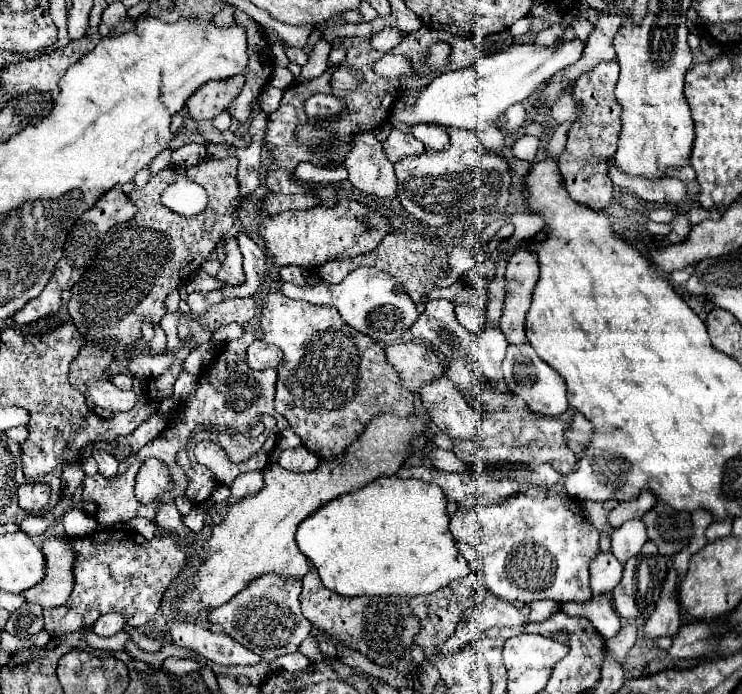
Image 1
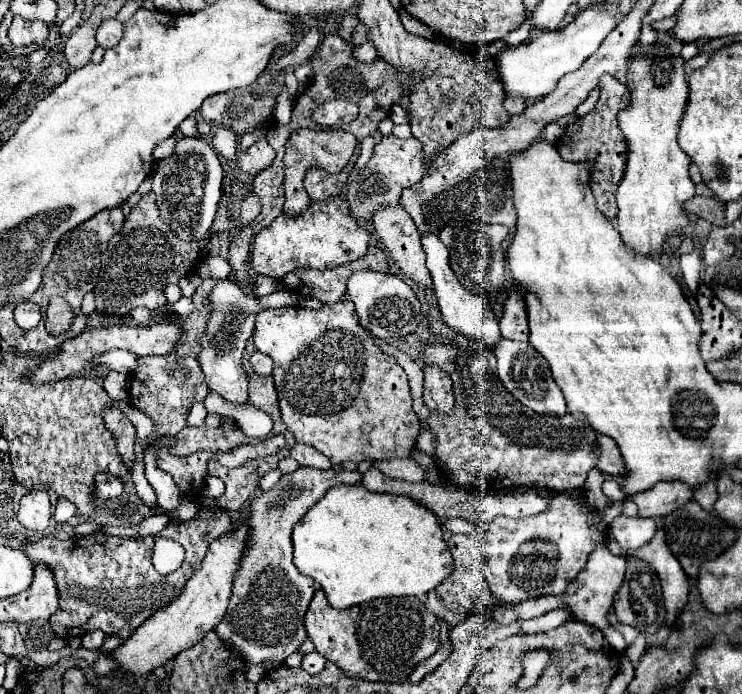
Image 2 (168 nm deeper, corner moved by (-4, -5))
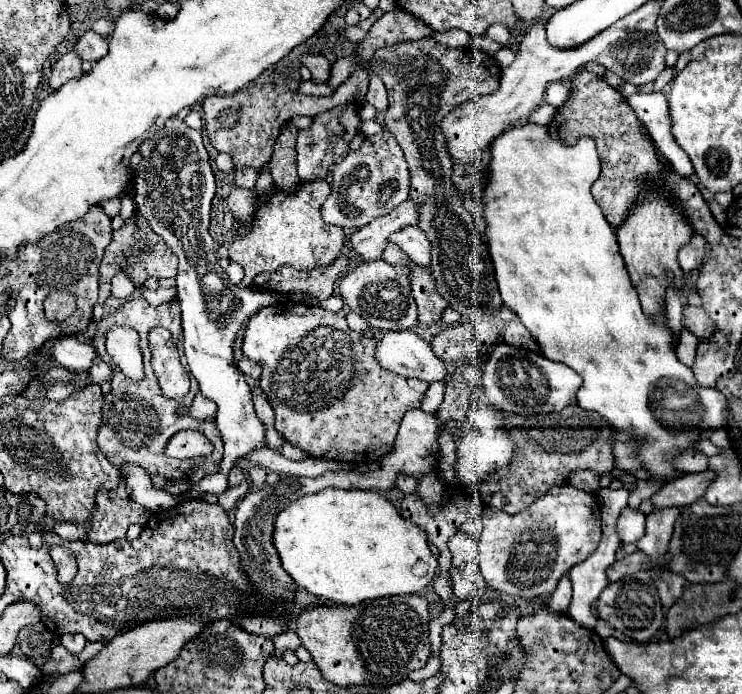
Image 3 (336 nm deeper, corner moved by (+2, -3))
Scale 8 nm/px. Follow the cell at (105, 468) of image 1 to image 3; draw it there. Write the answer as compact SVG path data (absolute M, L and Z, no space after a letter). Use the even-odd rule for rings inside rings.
M99 489L91 525L87 529L87 541L91 539L93 543L111 543L121 539L131 523L145 525L151 515L151 509L135 503L133 499L111 499L107 489Z

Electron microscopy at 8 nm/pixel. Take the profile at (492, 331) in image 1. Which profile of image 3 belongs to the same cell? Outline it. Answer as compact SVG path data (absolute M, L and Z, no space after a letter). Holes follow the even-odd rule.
M405 227L403 231L393 233L389 241L395 241L421 267L431 267L431 243L419 227Z

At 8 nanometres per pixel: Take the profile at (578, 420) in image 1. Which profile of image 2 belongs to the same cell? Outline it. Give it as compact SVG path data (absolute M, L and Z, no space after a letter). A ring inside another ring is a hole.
M599 435L597 439L599 439L597 447L601 451L601 457L597 461L597 469L601 469L605 475L611 475L611 477L623 477L625 463L621 461L621 453L617 449L617 443L613 439L609 439L607 435Z

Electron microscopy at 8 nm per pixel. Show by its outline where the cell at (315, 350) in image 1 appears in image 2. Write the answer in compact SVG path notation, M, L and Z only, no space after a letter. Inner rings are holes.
M351 301L323 305L319 311L305 307L265 309L257 315L253 341L257 351L273 359L275 389L279 395L283 423L295 435L297 443L315 447L317 451L327 455L333 465L339 465L343 461L377 463L411 455L421 427L419 417L413 411L413 397L409 391L407 375L395 363L395 359L381 353L373 337L365 329L361 329ZM273 315L285 317L287 331L279 331Z

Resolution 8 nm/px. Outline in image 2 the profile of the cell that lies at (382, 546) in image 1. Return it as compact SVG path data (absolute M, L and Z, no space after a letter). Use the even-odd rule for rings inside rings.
M337 485L293 527L293 563L311 577L335 609L379 597L425 595L453 571L437 517L403 495L381 495L363 485Z

